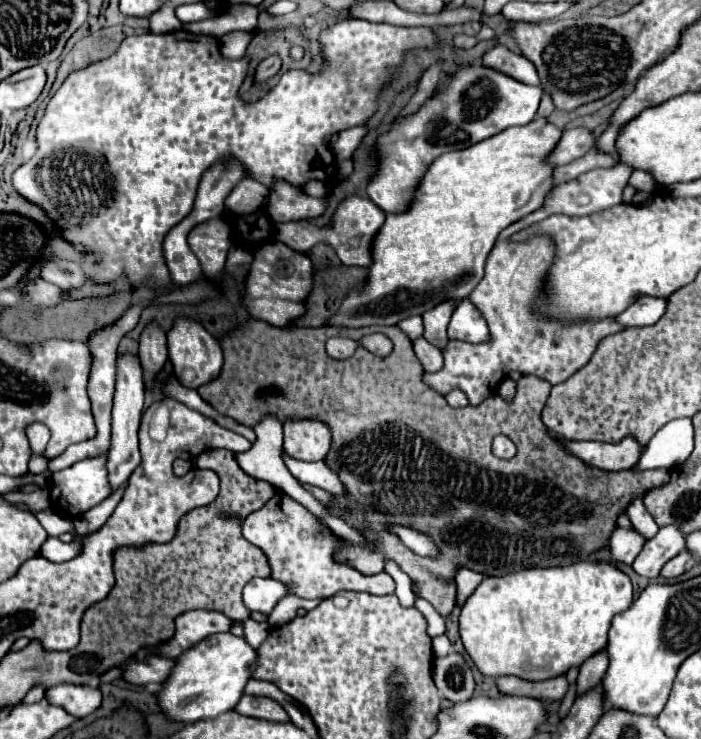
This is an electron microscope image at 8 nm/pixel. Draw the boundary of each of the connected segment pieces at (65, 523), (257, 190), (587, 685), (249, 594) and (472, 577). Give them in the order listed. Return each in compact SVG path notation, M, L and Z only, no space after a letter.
M43 510L36 515L41 526L47 530L48 535L50 532L71 532L73 534L73 522L63 518L61 514L53 512L53 510Z
M245 178L225 198L225 210L231 214L249 214L257 208L263 208L263 196L267 196L267 188Z
M595 654L595 658L589 658L589 662L583 662L579 676L577 676L577 696L583 696L591 692L595 686L601 684L603 674L607 670L607 654Z
M253 578L243 588L243 604L251 612L269 614L283 596L287 596L287 588L271 578Z
M461 568L457 572L457 594L463 596L463 602L473 594L473 590L479 586L479 582L483 580L481 574L477 572L471 572L467 568Z

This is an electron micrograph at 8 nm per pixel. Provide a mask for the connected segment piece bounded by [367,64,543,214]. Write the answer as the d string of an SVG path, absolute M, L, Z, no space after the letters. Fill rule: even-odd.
M481 64L459 68L417 114L403 118L389 134L379 138L379 170L367 186L369 198L387 214L409 210L407 206L415 198L419 180L435 158L445 152L469 148L509 126L529 124L535 118L541 94L541 86L521 84ZM437 106L445 106L443 116L439 116Z

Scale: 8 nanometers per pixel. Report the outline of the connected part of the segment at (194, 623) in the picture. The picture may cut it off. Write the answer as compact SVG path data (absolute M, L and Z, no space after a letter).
M193 610L181 614L177 618L177 632L171 642L163 644L163 652L155 652L159 656L175 658L183 652L183 648L195 646L197 640L203 640L217 632L229 632L233 620L221 612L207 612L207 610Z

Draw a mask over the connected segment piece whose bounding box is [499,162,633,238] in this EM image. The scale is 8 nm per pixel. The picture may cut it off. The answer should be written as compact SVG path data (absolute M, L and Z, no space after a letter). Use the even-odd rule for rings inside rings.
M617 162L616 165L610 169L601 168L599 171L591 170L591 172L586 172L579 176L579 178L571 180L571 182L559 184L555 190L551 190L551 192L545 196L545 202L543 202L543 206L541 206L539 210L531 212L529 216L525 216L525 218L521 218L519 222L515 222L515 224L511 224L509 228L505 228L505 230L499 234L499 238L509 238L509 236L513 236L513 234L517 234L517 232L529 228L531 224L537 224L537 222L541 222L541 220L545 220L545 218L549 218L549 216L553 216L553 214L587 216L587 214L593 214L593 212L611 208L611 206L623 202L623 200L621 200L621 196L623 196L623 186L627 184L627 180L629 180L632 172L633 169L631 167Z

